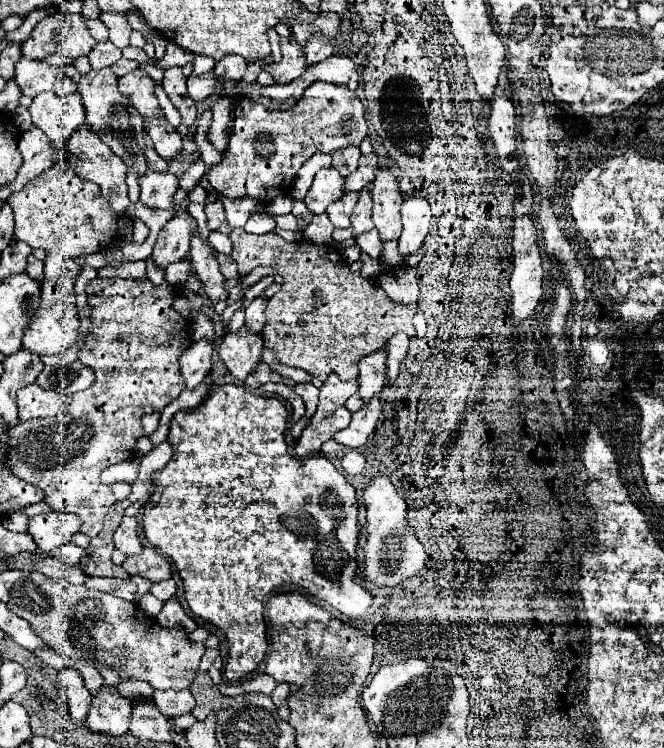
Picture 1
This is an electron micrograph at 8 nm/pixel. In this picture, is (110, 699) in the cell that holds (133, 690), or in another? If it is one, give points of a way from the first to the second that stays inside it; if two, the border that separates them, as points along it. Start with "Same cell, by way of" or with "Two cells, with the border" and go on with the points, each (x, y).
Two cells, with the border (115, 688), (124, 698), (130, 699), (133, 703)

